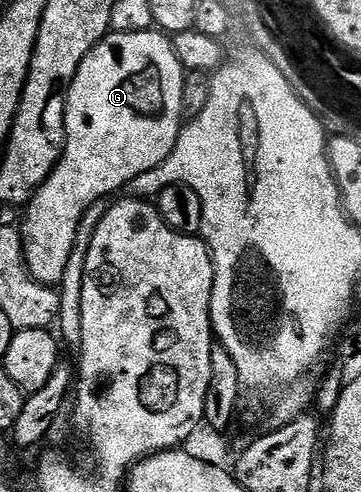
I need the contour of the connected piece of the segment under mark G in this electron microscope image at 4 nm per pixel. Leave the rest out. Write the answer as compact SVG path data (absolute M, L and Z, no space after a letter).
M155 28L128 34L108 33L91 49L89 56L81 60L81 68L77 68L77 76L67 93L63 155L27 203L27 215L21 225L27 271L42 286L55 288L60 285L69 254L80 237L79 221L86 216L87 209L106 194L118 195L130 182L137 180L137 176L148 174L161 165L169 152L173 152L173 144L177 144L179 131L185 125L182 110L184 75L174 41Z

